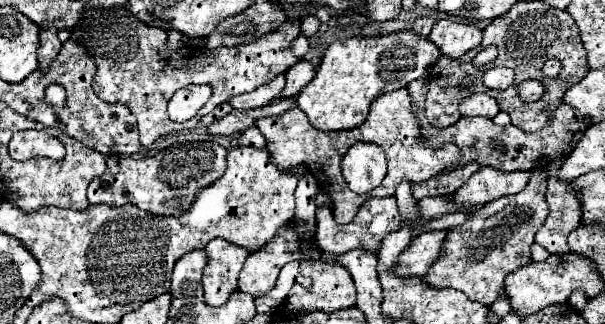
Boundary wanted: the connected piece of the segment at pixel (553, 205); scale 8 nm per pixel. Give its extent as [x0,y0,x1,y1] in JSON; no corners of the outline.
[535,176,581,253]

